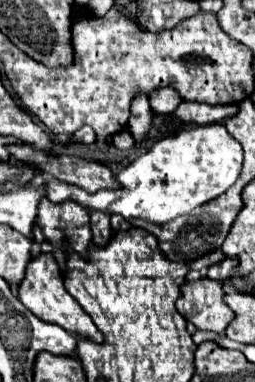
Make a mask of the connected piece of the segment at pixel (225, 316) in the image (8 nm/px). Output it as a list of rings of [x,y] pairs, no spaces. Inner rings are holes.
[[[214,279],[188,281],[182,285],[182,297],[176,309],[186,321],[192,321],[200,331],[222,333],[234,319],[234,311],[224,301],[224,283]]]

